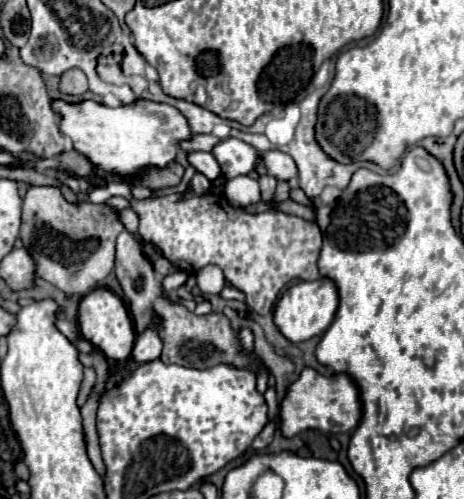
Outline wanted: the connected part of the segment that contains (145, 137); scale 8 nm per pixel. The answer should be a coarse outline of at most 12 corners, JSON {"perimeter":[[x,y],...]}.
{"perimeter":[[53,101],[95,173],[167,167],[191,135],[169,105]]}

